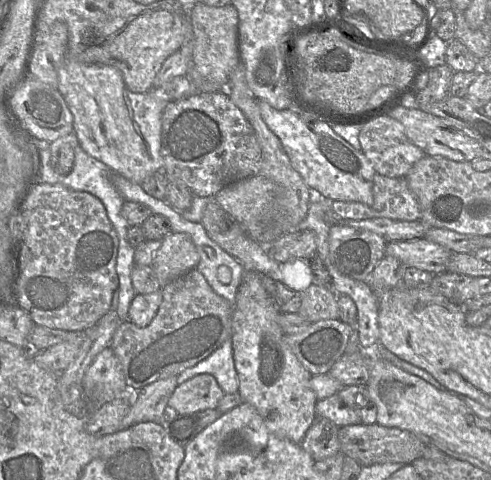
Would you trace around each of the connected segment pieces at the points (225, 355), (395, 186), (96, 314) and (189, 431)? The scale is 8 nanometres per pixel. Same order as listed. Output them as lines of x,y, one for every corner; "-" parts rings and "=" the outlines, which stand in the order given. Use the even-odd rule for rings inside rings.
227,339
219,348
195,366
178,374
177,384
181,384
198,374
212,375
225,394
238,392
238,374
234,364
231,339
=
375,173
372,192
374,199
371,205
334,200
332,211
342,219
353,220
389,218
415,221
421,218
419,204
405,177
390,178
=
37,183
29,189
23,203
20,204
20,213
25,222
25,233
22,242
17,249
17,261
19,263
20,272
18,282
18,306
29,314
35,325
66,331
88,330
110,310
113,294
118,288
116,260
119,239
115,228
107,217
104,205
98,198
90,193
72,190
61,183
=
166,406
165,414
158,423
178,445
184,447
222,414
218,409
179,414

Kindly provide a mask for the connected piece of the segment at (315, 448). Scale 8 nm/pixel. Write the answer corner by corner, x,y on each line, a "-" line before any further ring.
316,416
300,445
315,461
331,457
340,452
338,429
330,420

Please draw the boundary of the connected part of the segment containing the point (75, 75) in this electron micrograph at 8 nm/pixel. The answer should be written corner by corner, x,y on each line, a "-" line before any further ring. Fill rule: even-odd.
67,52
58,70
58,90
73,115
73,132
79,146
88,155
105,164
112,172
139,185
149,174
163,170
160,155
162,113
170,102
166,95
157,94
152,89
133,93
126,88
121,72
115,67
69,59

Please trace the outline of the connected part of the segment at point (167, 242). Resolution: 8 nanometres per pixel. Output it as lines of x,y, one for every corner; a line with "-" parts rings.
169,233
161,240
150,268
161,287
193,270
199,263
199,254
185,233

